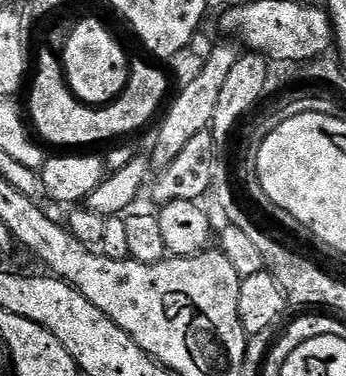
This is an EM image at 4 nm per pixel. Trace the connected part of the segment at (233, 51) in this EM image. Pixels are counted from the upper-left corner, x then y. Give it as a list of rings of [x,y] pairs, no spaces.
[[[223,41],[227,43],[219,43],[207,55],[207,60],[203,63],[203,68],[184,85],[179,91],[179,96],[175,100],[170,100],[169,106],[166,108],[165,114],[162,116],[163,124],[159,127],[159,136],[155,139],[155,152],[149,155],[149,162],[152,168],[166,169],[171,162],[177,157],[177,153],[181,153],[181,149],[185,149],[185,145],[189,145],[189,141],[193,141],[193,137],[197,137],[197,133],[208,130],[213,121],[213,115],[216,112],[217,100],[220,99],[221,89],[224,88],[225,77],[232,72],[241,56],[241,51],[234,42]]]

